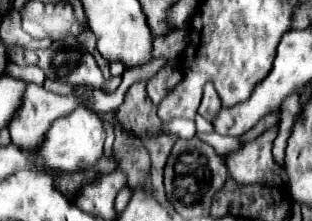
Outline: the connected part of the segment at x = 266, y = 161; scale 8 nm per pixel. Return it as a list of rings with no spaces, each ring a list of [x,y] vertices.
[[[274,125],[268,131],[264,131],[258,139],[248,141],[238,151],[224,155],[228,173],[234,181],[264,185],[276,185],[280,181],[286,183],[284,169],[272,157],[272,141],[276,133],[278,129]]]

